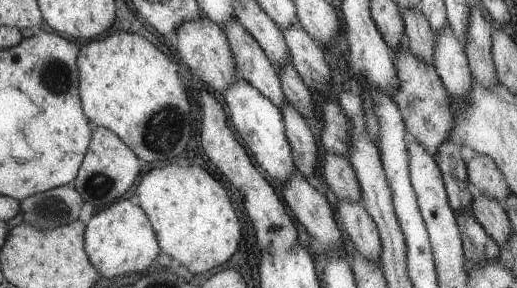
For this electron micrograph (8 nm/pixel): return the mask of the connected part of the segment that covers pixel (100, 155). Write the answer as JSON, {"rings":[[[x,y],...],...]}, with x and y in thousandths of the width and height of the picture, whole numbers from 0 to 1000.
{"rings":[[[184,441],[164,552],[157,566],[149,615],[133,649],[141,649],[162,705],[178,712],[184,733],[197,729],[250,663],[273,601],[273,580],[277,580],[277,559],[222,462],[201,441]]]}

